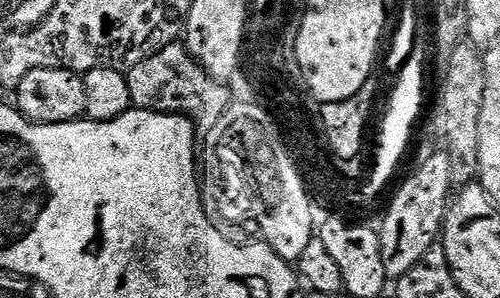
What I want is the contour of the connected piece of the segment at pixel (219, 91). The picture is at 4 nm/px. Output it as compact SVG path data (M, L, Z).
M180 41L155 52L155 56L147 56L147 60L127 71L129 101L136 109L186 115L201 140L213 134L215 124L218 124L221 114L231 103L227 87L224 81L214 79Z

